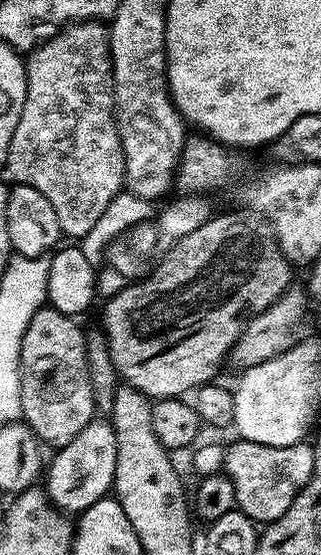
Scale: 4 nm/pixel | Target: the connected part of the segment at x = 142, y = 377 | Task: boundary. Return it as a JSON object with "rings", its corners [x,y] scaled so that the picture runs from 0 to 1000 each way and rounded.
{"rings":[[[754,375],[757,378],[720,378],[710,386],[673,384],[645,400],[626,404],[576,425],[548,434],[533,445],[536,450],[508,467],[480,474],[477,485],[455,497],[386,514],[358,532],[336,535],[321,559],[321,582],[315,593],[333,605],[340,634],[352,641],[352,656],[374,683],[393,694],[411,695],[417,703],[439,705],[452,715],[492,721],[498,717],[551,717],[592,712],[620,695],[642,695],[660,686],[657,681],[682,667],[682,658],[710,650],[720,629],[732,625],[732,614],[757,602],[760,591],[782,575],[801,571],[813,562],[826,562],[863,539],[910,514],[907,486],[910,474],[894,470],[891,461],[875,454],[857,423],[857,409],[835,396],[832,387],[807,384],[804,378]]]}

